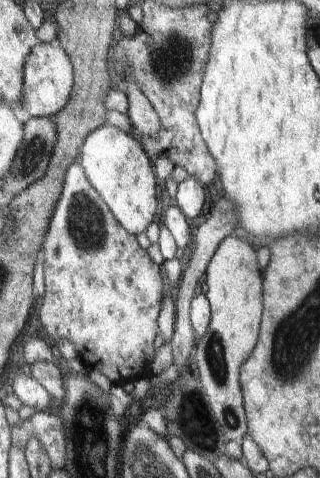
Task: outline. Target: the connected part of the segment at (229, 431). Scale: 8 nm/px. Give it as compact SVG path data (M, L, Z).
M241 233L225 237L206 268L207 302L210 306L209 330L199 338L195 362L199 380L217 424L229 442L239 443L247 435L247 421L239 384L239 368L255 348L262 320L262 268L250 239Z

